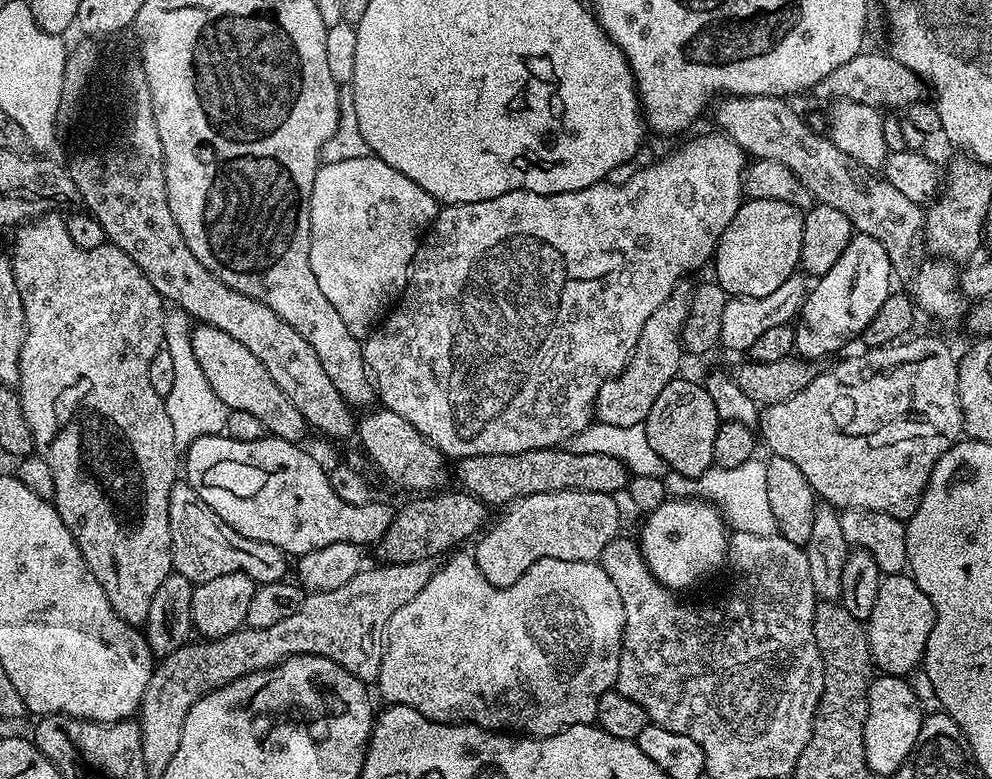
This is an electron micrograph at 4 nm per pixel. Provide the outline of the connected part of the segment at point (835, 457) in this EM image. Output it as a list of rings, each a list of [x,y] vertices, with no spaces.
[[[926,336],[910,341],[889,344],[887,348],[868,348],[861,356],[852,356],[849,360],[834,365],[829,372],[821,371],[812,379],[810,386],[806,386],[806,390],[798,390],[798,394],[794,394],[794,398],[786,398],[786,402],[769,404],[763,409],[758,432],[763,443],[764,440],[768,443],[769,453],[778,454],[782,458],[790,458],[790,462],[794,462],[794,466],[798,466],[798,470],[802,470],[802,474],[806,474],[817,497],[831,502],[837,509],[865,508],[871,512],[885,512],[905,522],[911,520],[912,515],[918,510],[925,490],[928,489],[928,479],[932,476],[938,458],[946,450],[955,446],[957,440],[961,439],[963,432],[960,431],[965,431],[964,415],[960,409],[960,399],[958,398],[960,365],[957,353],[952,353],[951,346],[936,336]]]

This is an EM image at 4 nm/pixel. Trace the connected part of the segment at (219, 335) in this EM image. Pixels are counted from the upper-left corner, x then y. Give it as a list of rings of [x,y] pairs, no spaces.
[[[197,323],[191,329],[190,339],[192,353],[202,374],[206,374],[206,380],[210,382],[214,394],[222,398],[229,410],[246,410],[255,414],[261,420],[265,433],[280,440],[288,440],[291,444],[303,441],[303,436],[310,432],[310,425],[304,420],[298,406],[294,406],[294,402],[290,402],[290,398],[278,388],[278,382],[274,382],[270,370],[250,350],[246,350],[242,342],[230,338],[230,334],[214,326],[202,323]]]

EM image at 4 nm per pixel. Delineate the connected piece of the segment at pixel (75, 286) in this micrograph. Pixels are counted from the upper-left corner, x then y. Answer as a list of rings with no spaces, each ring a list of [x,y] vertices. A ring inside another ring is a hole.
[[[41,214],[17,227],[16,237],[12,240],[12,269],[14,278],[18,278],[18,290],[22,294],[22,306],[26,314],[26,334],[24,345],[20,351],[20,382],[18,395],[22,414],[29,423],[33,434],[35,455],[41,456],[50,465],[54,474],[54,494],[52,500],[56,505],[62,522],[66,522],[66,530],[80,547],[80,553],[88,569],[94,574],[98,586],[106,594],[112,609],[130,625],[140,626],[147,621],[154,594],[158,586],[173,571],[172,566],[172,535],[170,534],[170,518],[168,503],[170,490],[178,483],[176,471],[182,468],[182,449],[174,442],[174,422],[170,422],[170,414],[165,397],[154,391],[150,386],[150,362],[154,354],[158,354],[166,344],[166,320],[164,324],[164,307],[166,301],[154,290],[150,278],[143,270],[115,244],[106,242],[94,250],[82,250],[82,246],[74,246],[70,238],[70,230],[64,225],[65,217],[60,214]]]

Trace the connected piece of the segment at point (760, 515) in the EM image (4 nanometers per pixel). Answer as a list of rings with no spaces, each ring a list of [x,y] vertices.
[[[753,458],[742,462],[742,466],[734,466],[734,470],[710,467],[701,476],[689,478],[673,475],[670,488],[671,495],[684,498],[691,494],[696,498],[703,498],[716,505],[729,521],[736,520],[735,527],[743,532],[752,528],[752,534],[764,536],[764,478],[766,465],[760,468],[763,459]]]

